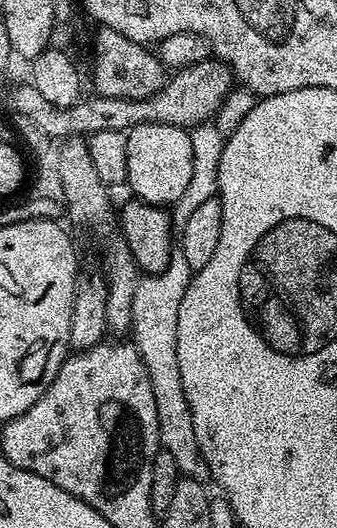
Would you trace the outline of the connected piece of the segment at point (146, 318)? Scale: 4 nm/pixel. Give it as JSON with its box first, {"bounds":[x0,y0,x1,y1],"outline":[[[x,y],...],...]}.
{"bounds":[130,255,201,475],"outline":[[[181,255],[172,256],[165,271],[140,276],[133,291],[130,327],[130,332],[135,333],[133,343],[145,363],[145,371],[149,371],[149,383],[153,385],[159,444],[173,455],[183,475],[195,475],[201,469],[197,435],[193,435],[193,415],[185,399],[185,387],[181,387],[181,367],[177,367],[177,311],[181,311],[181,299],[185,299],[192,276],[193,270]]]}

